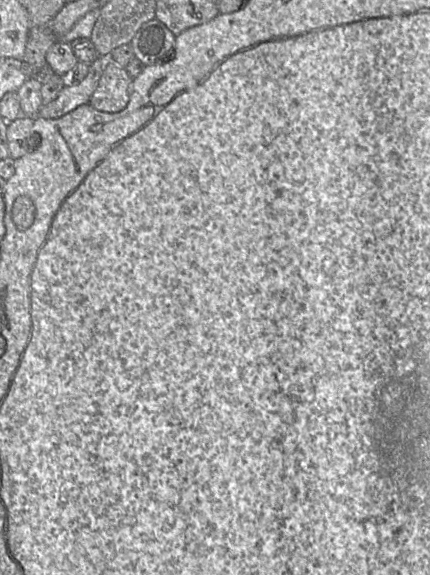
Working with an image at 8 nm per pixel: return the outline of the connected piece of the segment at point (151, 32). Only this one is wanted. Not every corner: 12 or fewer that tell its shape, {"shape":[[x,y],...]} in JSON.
{"shape":[[154,18],[129,45],[147,66],[171,56],[176,35]]}

